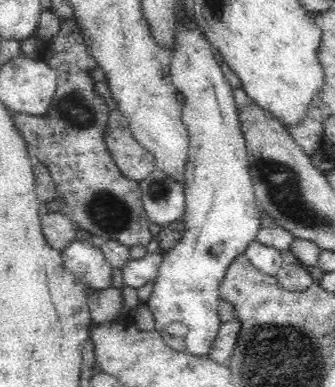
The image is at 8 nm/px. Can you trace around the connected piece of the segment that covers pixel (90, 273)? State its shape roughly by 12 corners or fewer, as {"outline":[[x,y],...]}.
{"outline":[[72,241],[64,267],[82,285],[110,289],[112,265],[90,241]]}

